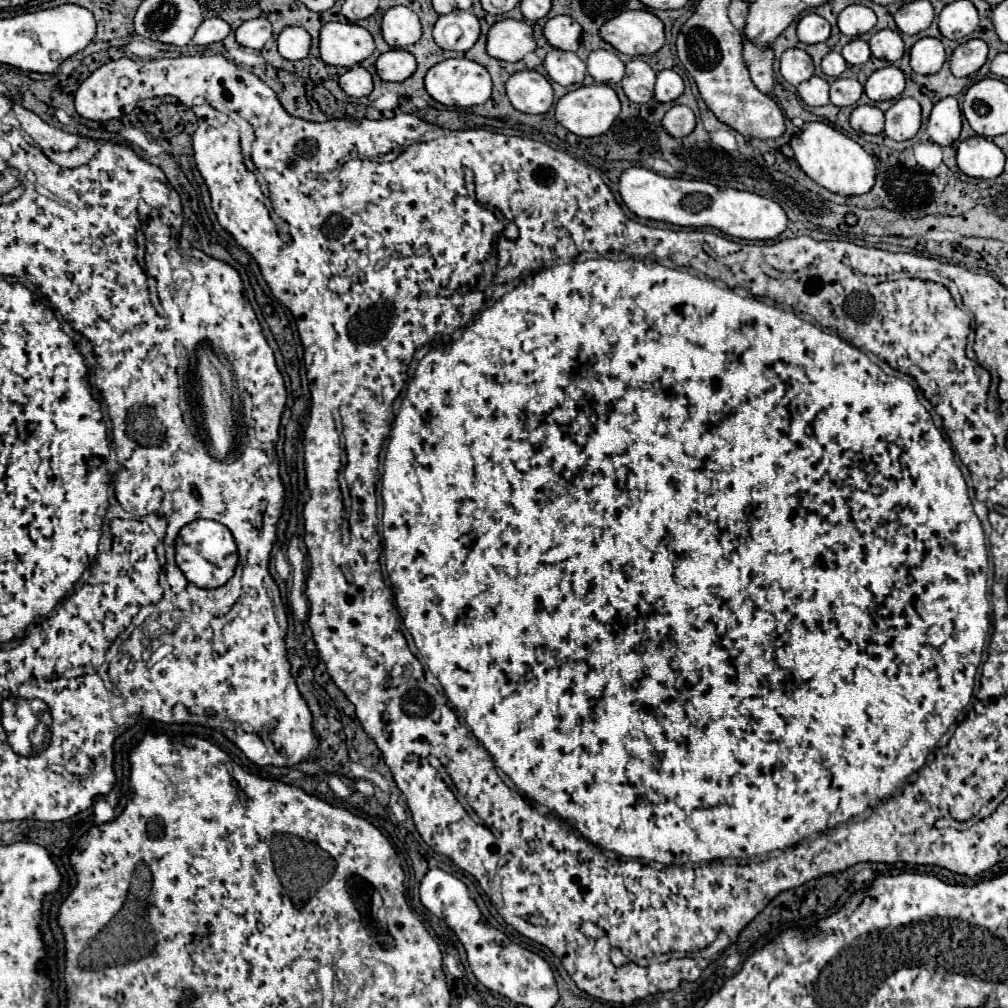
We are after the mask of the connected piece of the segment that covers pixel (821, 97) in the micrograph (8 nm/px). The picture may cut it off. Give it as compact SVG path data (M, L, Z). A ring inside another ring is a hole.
M811 76L809 80L797 86L799 96L809 106L825 106L829 104L829 82L819 76Z

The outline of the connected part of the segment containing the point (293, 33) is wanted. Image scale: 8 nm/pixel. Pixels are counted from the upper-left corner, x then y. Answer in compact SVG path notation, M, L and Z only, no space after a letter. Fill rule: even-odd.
M287 26L279 38L279 54L287 60L301 60L309 54L309 46L311 46L311 36L301 30L299 26Z

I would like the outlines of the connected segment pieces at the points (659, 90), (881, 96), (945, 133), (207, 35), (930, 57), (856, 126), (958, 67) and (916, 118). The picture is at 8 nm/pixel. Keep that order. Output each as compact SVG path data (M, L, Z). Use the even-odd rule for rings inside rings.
M663 70L657 74L655 84L655 100L657 102L675 102L683 94L683 80L673 70Z
M885 66L875 70L865 82L865 94L873 102L893 100L905 90L905 76L897 66Z
M943 98L931 110L927 122L929 138L939 146L953 144L961 134L961 110L955 98Z
M205 18L205 22L197 28L195 36L193 36L193 44L197 46L205 46L205 44L213 44L223 40L229 34L229 24L221 18Z
M919 38L911 48L911 68L917 74L935 74L945 62L945 48L937 38Z
M863 104L851 112L851 126L853 130L865 134L879 134L883 132L883 112L877 106Z
M967 40L959 44L949 60L951 72L955 76L969 76L977 72L987 60L987 44L983 40Z
M899 98L885 112L885 134L893 140L911 140L921 126L921 106L915 98Z

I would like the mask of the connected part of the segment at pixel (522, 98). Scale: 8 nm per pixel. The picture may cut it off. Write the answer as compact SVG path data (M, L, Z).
M523 70L507 80L507 98L523 114L543 114L553 106L553 88L535 70Z

